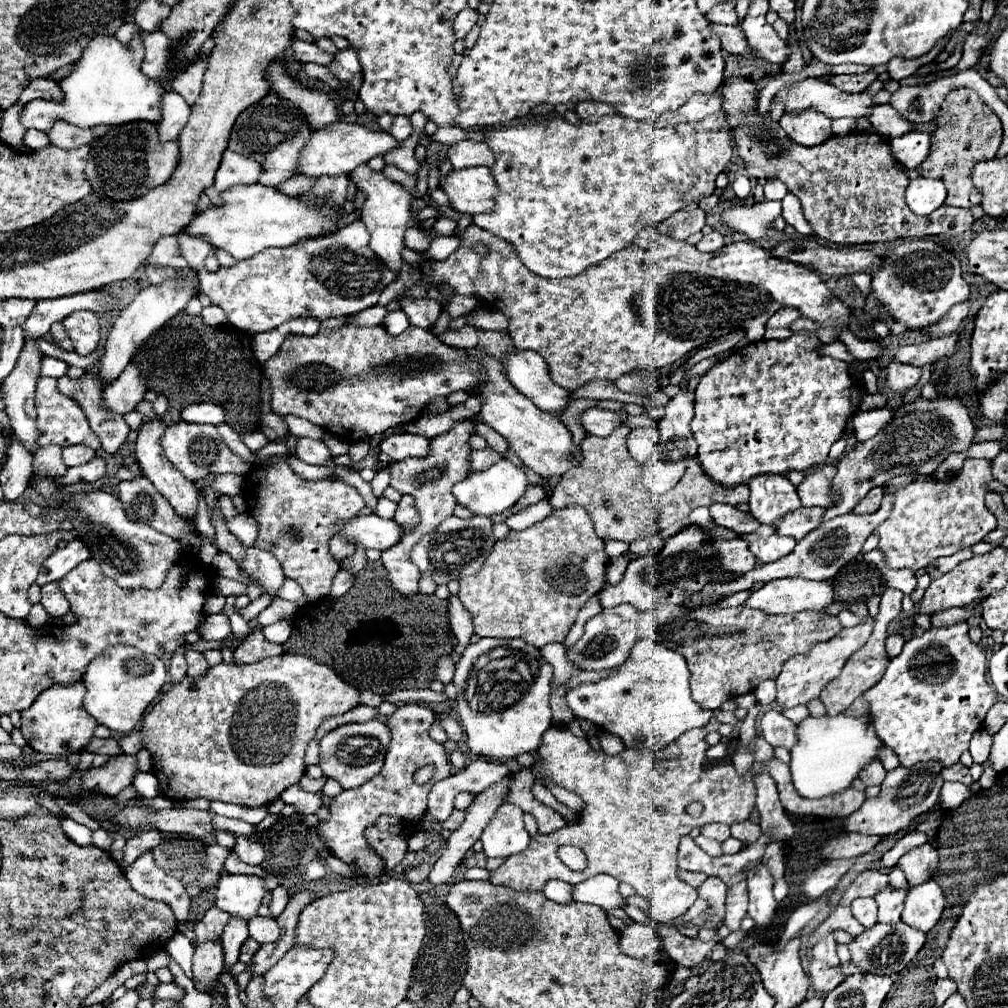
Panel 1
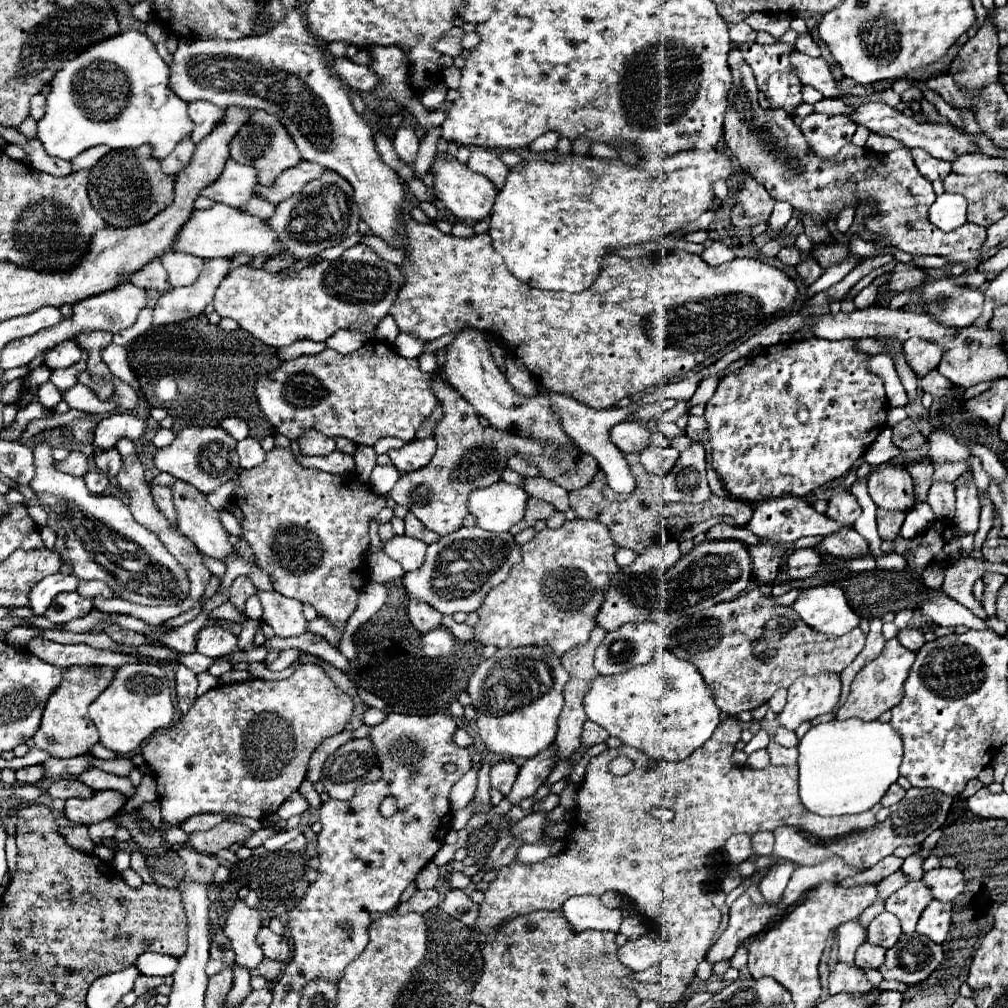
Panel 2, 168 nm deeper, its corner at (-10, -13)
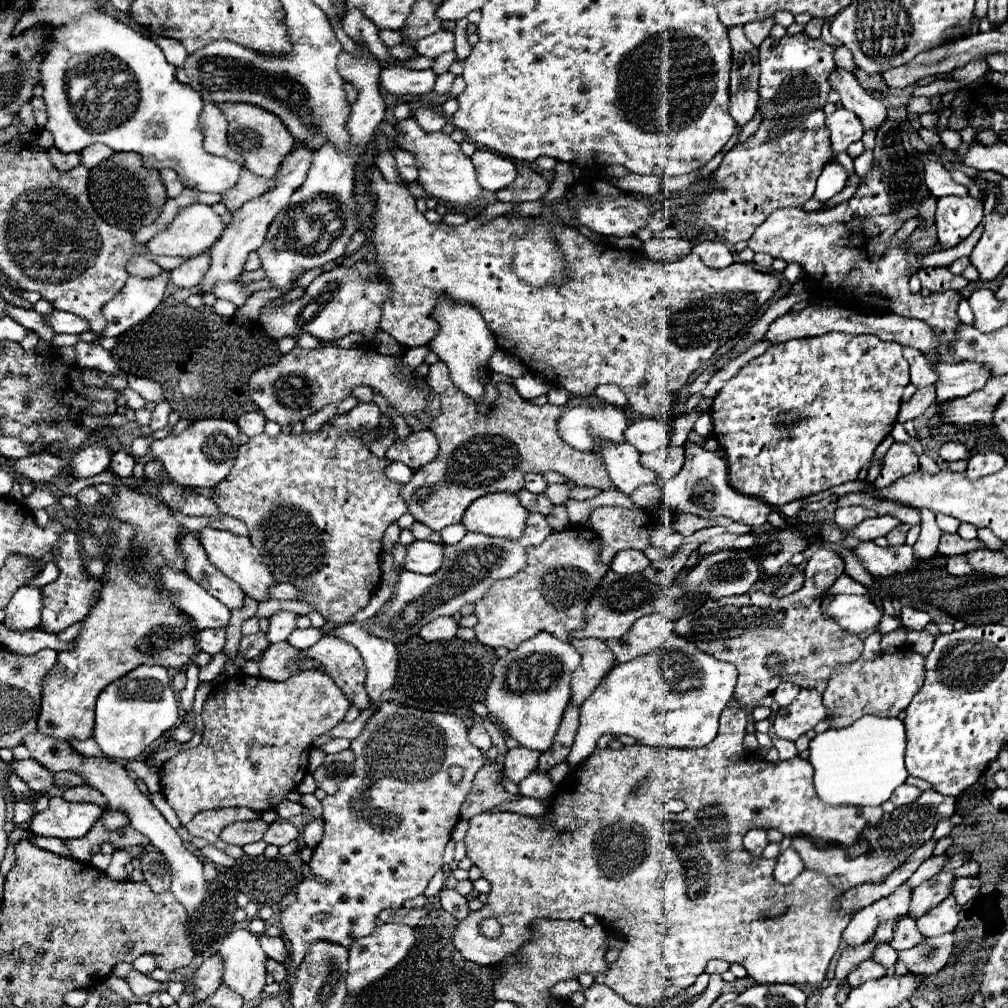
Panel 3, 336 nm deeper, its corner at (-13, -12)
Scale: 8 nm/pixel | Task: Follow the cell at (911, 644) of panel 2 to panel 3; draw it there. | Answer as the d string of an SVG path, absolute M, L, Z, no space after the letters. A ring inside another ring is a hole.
M902 606L900 618L908 630L924 630L924 626L930 622L928 612L924 610L912 610L910 606Z

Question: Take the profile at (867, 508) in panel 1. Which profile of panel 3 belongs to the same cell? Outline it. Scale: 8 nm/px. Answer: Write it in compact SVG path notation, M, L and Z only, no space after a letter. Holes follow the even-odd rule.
M900 524L898 528L894 528L894 530L886 536L886 538L888 538L888 544L890 544L890 546L900 546L900 544L904 544L908 530L910 530L908 524Z

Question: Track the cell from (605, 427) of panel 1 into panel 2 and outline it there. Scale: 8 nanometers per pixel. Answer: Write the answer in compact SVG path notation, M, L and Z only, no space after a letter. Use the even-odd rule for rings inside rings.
M621 421L611 427L611 441L623 453L641 451L647 447L649 429L641 421Z

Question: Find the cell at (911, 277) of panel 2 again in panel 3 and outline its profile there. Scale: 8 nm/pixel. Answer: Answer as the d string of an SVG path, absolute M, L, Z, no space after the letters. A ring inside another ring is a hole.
M928 268L918 272L920 282L930 292L946 292L946 290L962 290L966 288L968 280L964 276L952 274L948 268Z

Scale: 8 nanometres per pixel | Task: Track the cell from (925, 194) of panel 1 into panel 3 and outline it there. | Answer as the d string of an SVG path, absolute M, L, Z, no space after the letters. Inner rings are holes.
M946 196L938 200L936 228L938 246L942 250L958 246L966 240L984 218L984 204L972 196Z

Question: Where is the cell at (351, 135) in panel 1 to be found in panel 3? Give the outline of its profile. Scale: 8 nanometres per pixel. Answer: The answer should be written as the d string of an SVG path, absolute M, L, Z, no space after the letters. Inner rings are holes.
M242 170L240 178L236 182L236 186L232 190L228 190L228 194L222 194L222 204L226 206L228 212L236 212L244 202L268 192L274 186L274 178L262 178L252 174L250 170Z

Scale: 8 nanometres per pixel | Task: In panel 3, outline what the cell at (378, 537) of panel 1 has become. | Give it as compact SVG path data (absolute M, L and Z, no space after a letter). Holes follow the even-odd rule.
M416 540L406 550L404 568L418 574L436 574L444 560L444 546L426 540Z

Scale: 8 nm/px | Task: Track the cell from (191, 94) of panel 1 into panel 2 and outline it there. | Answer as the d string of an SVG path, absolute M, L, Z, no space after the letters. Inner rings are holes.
M191 101L187 105L189 105L189 117L195 125L191 139L193 139L193 143L199 143L221 121L223 111L217 105L205 103L205 101Z

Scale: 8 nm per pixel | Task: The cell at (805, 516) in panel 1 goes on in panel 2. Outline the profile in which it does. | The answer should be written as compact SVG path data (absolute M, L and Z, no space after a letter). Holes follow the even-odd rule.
M855 529L837 531L837 535L825 535L825 539L817 543L817 549L829 555L849 555L849 557L869 555L867 541Z

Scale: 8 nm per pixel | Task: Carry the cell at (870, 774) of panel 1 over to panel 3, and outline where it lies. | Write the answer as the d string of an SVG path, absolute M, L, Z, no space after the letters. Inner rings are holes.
M902 784L902 786L898 786L898 788L894 790L894 794L892 794L890 800L892 800L896 806L906 806L906 804L912 804L920 794L922 794L922 790L918 790L916 786Z

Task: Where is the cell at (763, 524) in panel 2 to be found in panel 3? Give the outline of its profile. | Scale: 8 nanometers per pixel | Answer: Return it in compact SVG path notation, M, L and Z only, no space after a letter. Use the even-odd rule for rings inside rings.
M878 516L878 518L868 518L862 524L858 524L852 532L848 532L850 536L856 536L860 540L874 540L878 536L886 536L890 530L894 530L898 524L902 524L898 518L892 516Z

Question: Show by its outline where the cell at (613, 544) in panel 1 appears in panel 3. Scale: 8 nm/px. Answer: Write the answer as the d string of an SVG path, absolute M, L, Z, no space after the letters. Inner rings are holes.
M622 550L620 554L614 556L610 568L612 568L616 574L638 574L638 572L642 572L648 564L650 564L650 560L644 556L642 550Z

